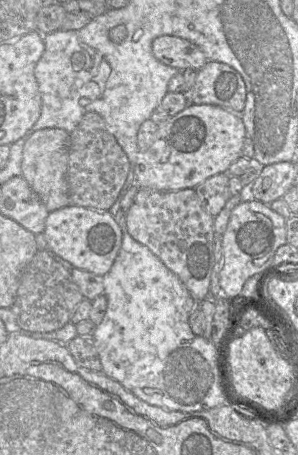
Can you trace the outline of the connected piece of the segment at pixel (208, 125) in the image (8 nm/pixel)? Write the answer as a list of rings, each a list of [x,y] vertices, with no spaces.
[[[189,103],[181,112],[158,124],[151,145],[138,151],[135,184],[157,191],[195,189],[209,177],[227,173],[230,165],[242,156],[245,137],[240,114],[218,105]]]

